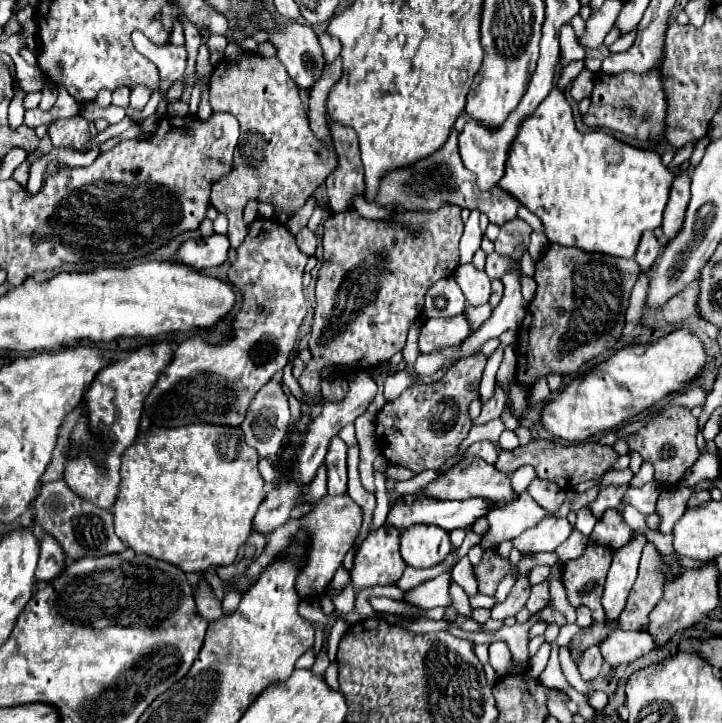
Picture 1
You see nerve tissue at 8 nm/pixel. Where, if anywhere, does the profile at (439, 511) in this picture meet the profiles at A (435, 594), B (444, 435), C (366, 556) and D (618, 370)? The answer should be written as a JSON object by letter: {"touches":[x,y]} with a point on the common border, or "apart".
{"A":"apart","B":"apart","C":{"touches":[393,526]},"D":"apart"}

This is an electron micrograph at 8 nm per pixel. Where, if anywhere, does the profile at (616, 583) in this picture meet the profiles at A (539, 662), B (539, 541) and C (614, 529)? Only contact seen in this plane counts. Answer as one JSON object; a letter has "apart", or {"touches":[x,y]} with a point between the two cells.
{"A":"apart","B":"apart","C":{"touches":[628,543]}}

